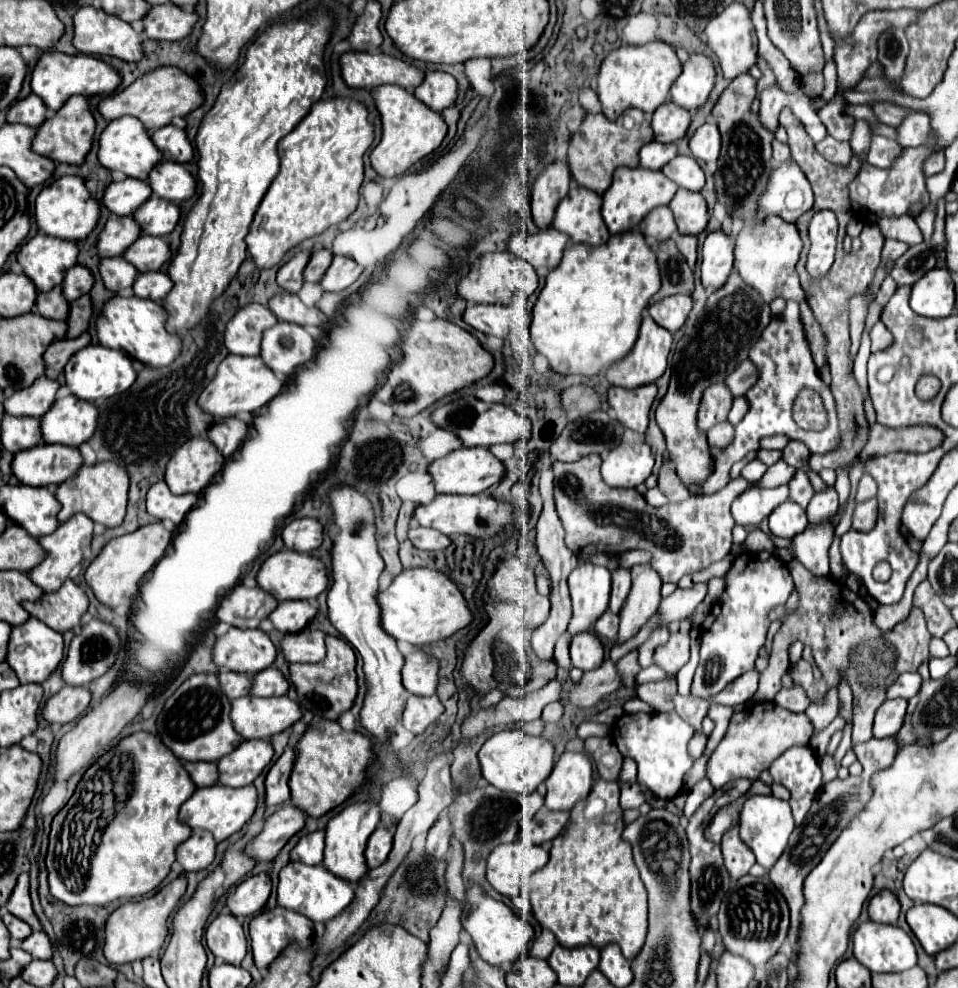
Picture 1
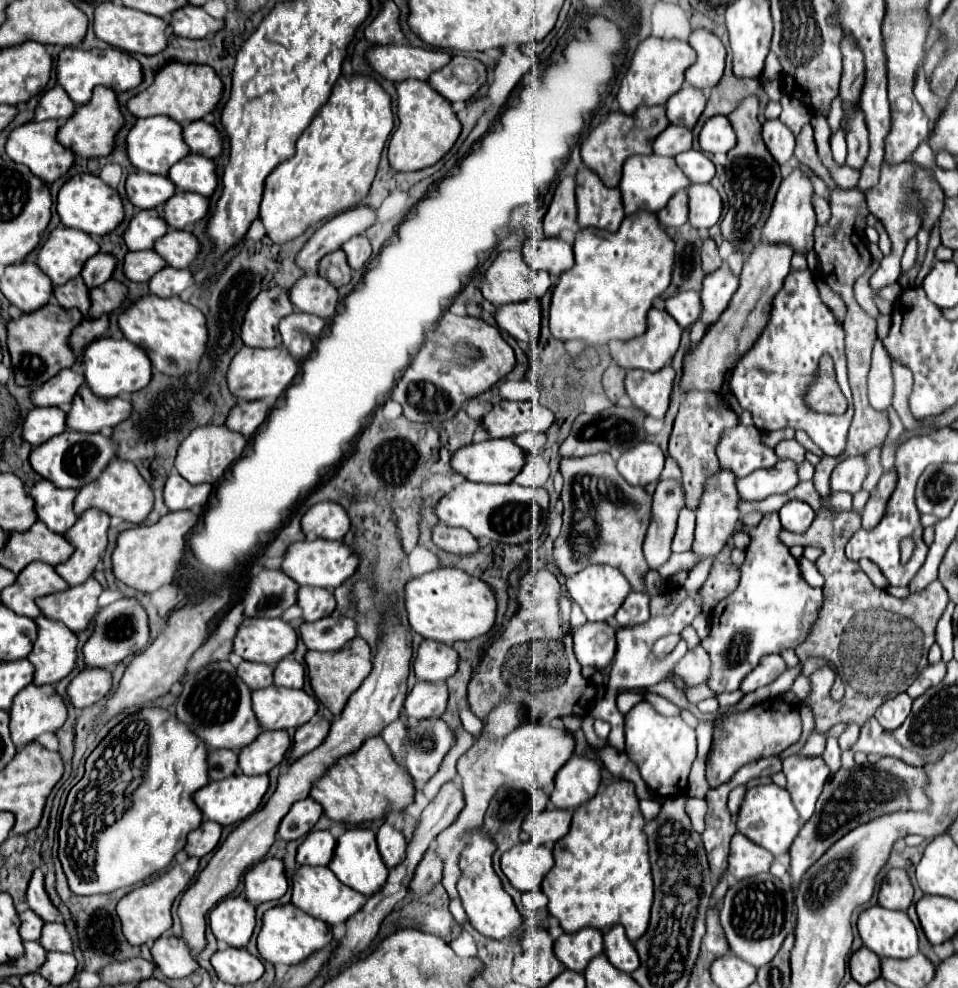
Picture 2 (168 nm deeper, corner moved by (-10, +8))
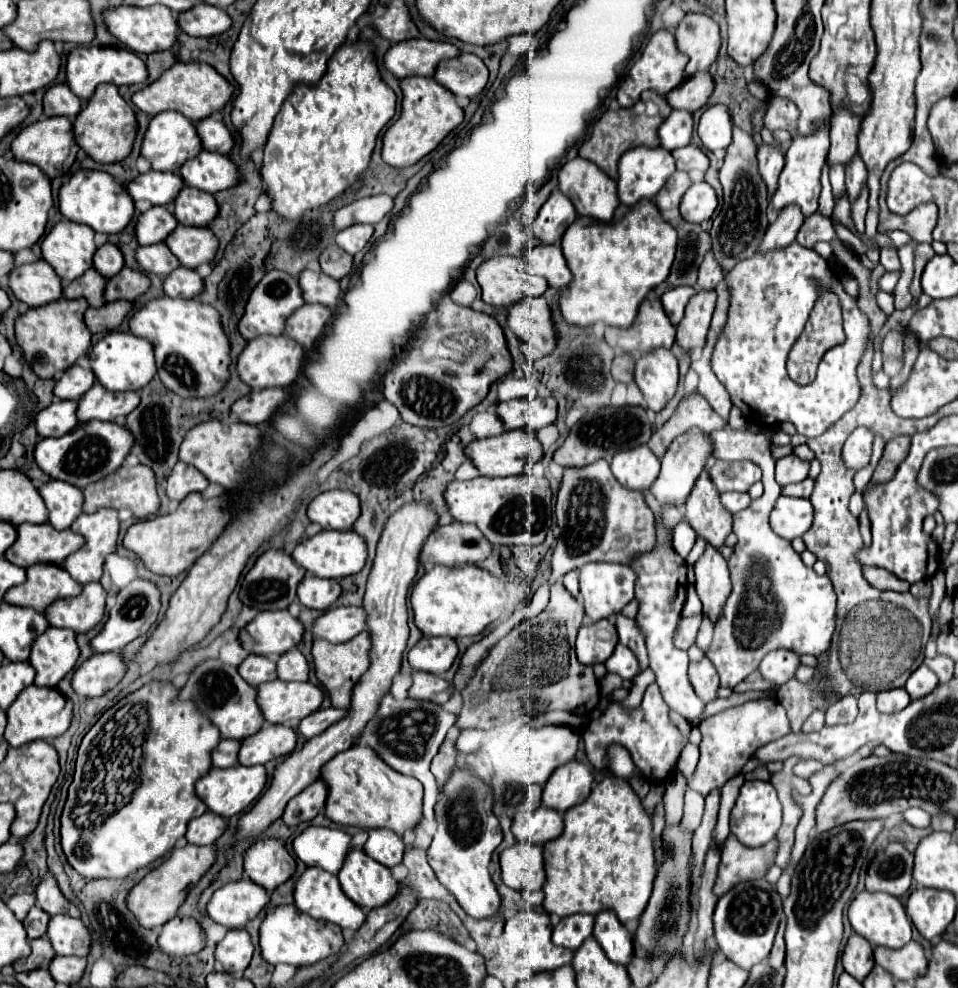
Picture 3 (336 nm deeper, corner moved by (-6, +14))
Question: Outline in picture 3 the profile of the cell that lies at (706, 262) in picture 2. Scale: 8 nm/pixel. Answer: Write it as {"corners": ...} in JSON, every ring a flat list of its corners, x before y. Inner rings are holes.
{"corners":[[706,253,700,271,698,271,698,289,700,291,714,291,716,285,724,279,720,265,716,265,716,259,712,253]]}

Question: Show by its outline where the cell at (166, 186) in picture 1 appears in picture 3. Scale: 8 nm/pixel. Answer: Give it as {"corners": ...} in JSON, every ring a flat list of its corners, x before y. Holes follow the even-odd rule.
{"corners":[[204,149,192,161,184,163,180,175,186,185,202,189,206,193,226,191,242,181,238,167,226,155,210,153]]}

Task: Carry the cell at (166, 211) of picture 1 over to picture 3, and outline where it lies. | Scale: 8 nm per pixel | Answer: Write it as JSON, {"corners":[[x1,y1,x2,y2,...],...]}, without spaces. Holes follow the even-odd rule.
{"corners":[[186,185,174,199,172,213,180,225,206,227,218,215,218,205,214,195]]}

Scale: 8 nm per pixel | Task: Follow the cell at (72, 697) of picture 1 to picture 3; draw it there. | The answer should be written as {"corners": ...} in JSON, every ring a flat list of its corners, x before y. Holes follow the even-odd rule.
{"corners":[[94,653,74,671,72,687,82,697,100,697,114,689,124,673,126,663,120,653]]}

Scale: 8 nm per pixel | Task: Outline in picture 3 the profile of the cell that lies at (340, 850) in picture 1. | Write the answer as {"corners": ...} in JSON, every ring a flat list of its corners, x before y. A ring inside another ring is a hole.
{"corners":[[360,847,348,853,348,861,344,861,338,879,346,897,364,911,390,903,400,891,400,883,392,877,390,869,376,865,376,861,368,859]]}

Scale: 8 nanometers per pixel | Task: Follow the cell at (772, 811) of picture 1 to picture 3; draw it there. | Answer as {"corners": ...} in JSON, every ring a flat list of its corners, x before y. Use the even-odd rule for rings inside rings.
{"corners":[[746,781,740,789,740,795,730,813,730,833,736,835,748,847,760,847,772,841,782,825,782,805,778,801,776,789,770,781]]}

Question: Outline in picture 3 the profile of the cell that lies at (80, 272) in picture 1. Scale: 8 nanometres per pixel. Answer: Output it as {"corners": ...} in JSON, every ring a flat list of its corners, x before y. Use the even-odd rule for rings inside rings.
{"corners":[[106,243,94,253,94,267,106,277,114,277,122,267,124,267,124,257,122,251,118,251,116,245]]}

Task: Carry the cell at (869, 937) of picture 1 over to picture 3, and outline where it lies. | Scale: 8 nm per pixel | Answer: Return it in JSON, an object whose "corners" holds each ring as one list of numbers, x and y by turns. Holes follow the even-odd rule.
{"corners":[[870,891,858,893,848,907,848,919,852,929,864,939,868,939,868,943,872,943,874,947,882,945,882,947,898,949,912,939,912,921,908,919,906,909,896,897,886,893,870,893]]}

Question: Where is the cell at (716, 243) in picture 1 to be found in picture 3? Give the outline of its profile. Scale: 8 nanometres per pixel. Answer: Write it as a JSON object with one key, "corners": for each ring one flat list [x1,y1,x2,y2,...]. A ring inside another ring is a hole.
{"corners":[[700,291,686,305,684,319,676,327,676,345,682,347,686,353,690,353,696,347,702,349,706,345,714,305,716,305,714,291,708,291,708,293]]}

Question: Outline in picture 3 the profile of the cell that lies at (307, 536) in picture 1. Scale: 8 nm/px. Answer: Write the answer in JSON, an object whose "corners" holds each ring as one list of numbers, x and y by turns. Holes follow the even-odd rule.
{"corners":[[324,491,312,499,308,517,324,529,352,529,360,517,360,499,350,491]]}

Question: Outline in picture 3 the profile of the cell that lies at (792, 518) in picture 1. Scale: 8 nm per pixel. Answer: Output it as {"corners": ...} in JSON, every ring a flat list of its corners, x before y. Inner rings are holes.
{"corners":[[778,497,772,513,770,513,770,527,780,537,792,541,802,537,812,525,814,509,808,499,794,499,794,497]]}

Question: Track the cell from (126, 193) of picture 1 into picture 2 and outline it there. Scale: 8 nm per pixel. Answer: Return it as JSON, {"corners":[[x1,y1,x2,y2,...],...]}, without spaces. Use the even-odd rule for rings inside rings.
{"corners":[[132,173,126,179,126,197,138,209,154,209,174,195,176,187,168,177]]}

